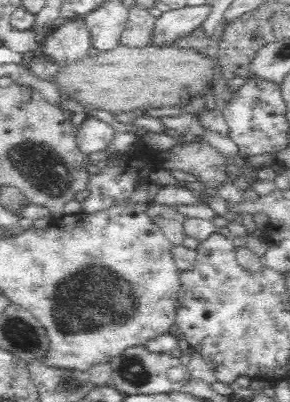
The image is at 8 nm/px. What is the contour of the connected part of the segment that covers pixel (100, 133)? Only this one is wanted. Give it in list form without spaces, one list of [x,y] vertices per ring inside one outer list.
[[[87,116],[76,130],[76,146],[88,157],[96,157],[97,152],[108,149],[114,130],[101,119]]]

